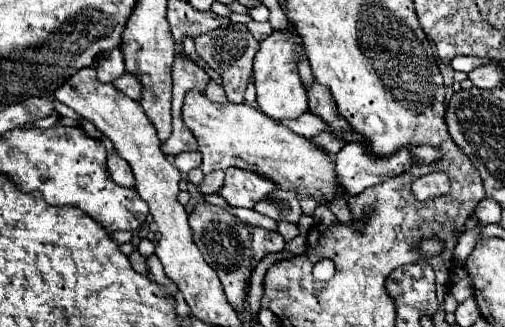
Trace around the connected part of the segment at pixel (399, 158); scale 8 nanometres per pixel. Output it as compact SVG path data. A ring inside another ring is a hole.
M347 143L337 155L335 155L335 171L339 177L339 183L345 187L345 191L349 195L359 195L363 193L363 189L371 187L371 185L379 185L387 179L391 179L393 175L401 175L407 169L411 169L413 165L425 165L425 163L435 163L441 159L441 149L439 147L417 147L417 145L405 145L403 149L391 153L391 157L371 157L371 153L367 153L367 145L363 143Z

